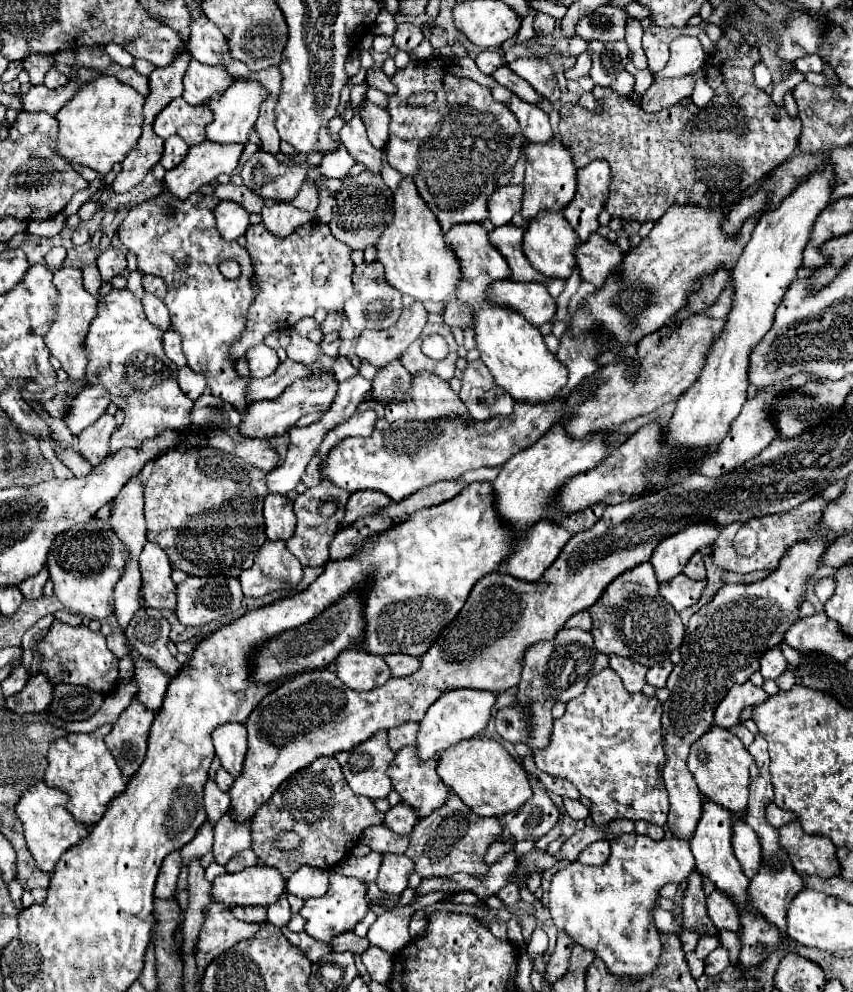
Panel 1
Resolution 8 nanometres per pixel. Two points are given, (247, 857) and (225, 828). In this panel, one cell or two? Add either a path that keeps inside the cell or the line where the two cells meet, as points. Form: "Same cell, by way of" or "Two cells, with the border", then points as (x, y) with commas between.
Two cells, with the border (224, 866), (224, 864), (227, 864), (229, 862), (229, 859), (232, 859), (235, 855), (238, 855), (245, 849), (251, 848)

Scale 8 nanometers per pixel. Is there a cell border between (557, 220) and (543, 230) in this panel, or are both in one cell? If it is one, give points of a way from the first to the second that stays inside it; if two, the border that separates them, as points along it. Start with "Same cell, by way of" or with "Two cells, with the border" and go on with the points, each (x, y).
Same cell, by way of (541, 227)

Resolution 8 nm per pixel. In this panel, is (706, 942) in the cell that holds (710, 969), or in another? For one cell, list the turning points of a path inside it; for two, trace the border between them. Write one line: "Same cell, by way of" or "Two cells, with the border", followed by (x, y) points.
Two cells, with the border (704, 960), (720, 945)

